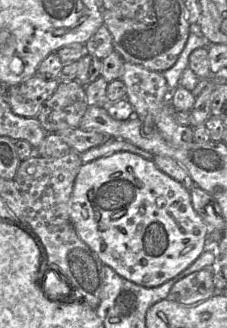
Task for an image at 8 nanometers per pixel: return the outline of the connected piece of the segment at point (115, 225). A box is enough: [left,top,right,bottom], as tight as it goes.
[69,151,208,287]

